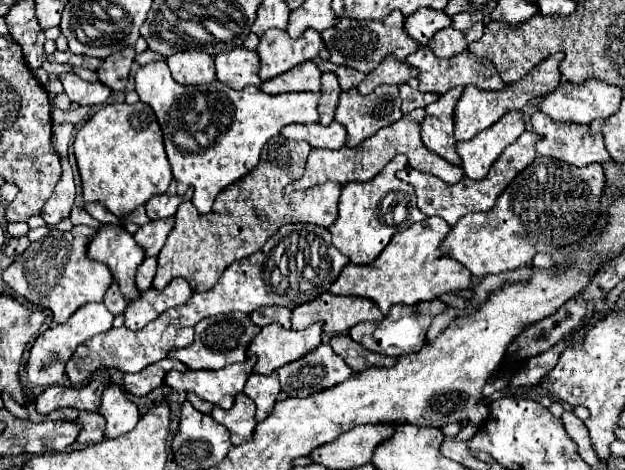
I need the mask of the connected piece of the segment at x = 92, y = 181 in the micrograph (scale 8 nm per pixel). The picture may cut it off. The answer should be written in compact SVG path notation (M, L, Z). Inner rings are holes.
M138 101L134 105L128 103L112 103L102 107L96 115L92 115L86 125L76 133L74 139L74 155L82 177L84 187L84 203L102 203L108 211L112 211L116 217L126 217L132 213L138 205L144 205L152 195L166 193L172 171L164 153L162 143L162 131L156 121L156 115L150 105Z

